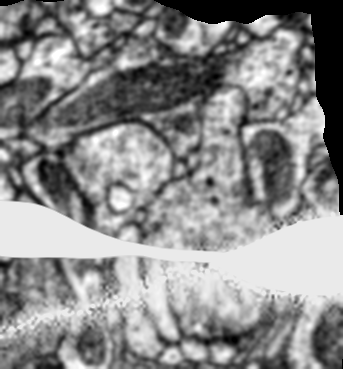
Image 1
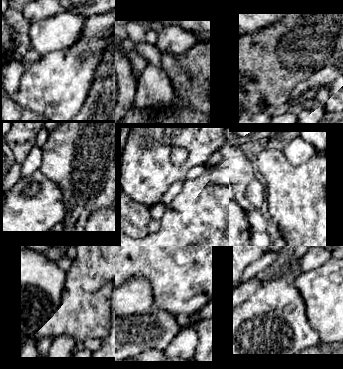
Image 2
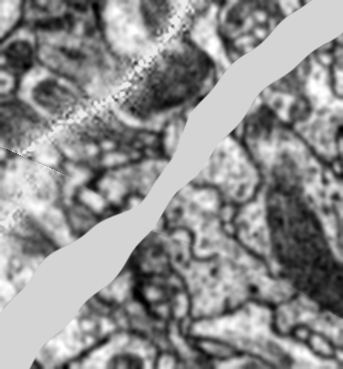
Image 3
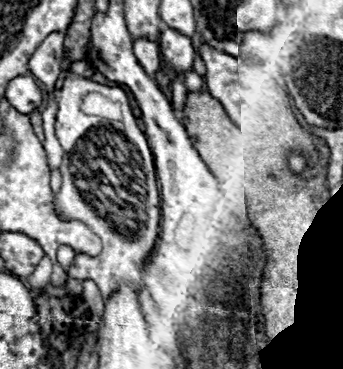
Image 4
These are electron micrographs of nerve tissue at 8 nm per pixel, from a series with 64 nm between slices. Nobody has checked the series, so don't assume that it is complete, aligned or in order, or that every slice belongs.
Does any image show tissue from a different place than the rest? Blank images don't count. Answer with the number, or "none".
4

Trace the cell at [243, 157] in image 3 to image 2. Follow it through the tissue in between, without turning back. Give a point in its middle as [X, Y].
[145, 174]

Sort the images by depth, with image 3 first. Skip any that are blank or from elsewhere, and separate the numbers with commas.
3, 1, 2

